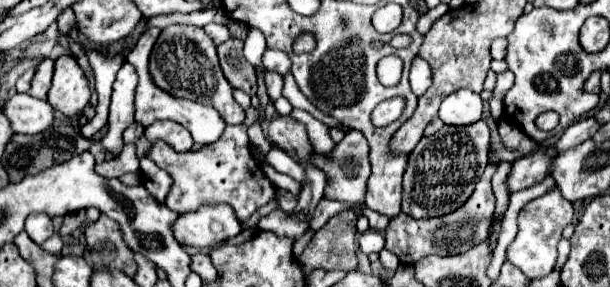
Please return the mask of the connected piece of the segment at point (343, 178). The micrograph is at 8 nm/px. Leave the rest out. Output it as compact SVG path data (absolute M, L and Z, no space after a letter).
M348 131L346 137L336 145L336 159L328 163L328 159L320 159L320 155L314 155L312 161L326 173L328 177L328 189L326 197L336 201L348 201L356 207L358 217L362 217L360 205L364 205L364 193L366 193L366 181L370 177L370 161L368 161L368 141L364 133L360 131Z

